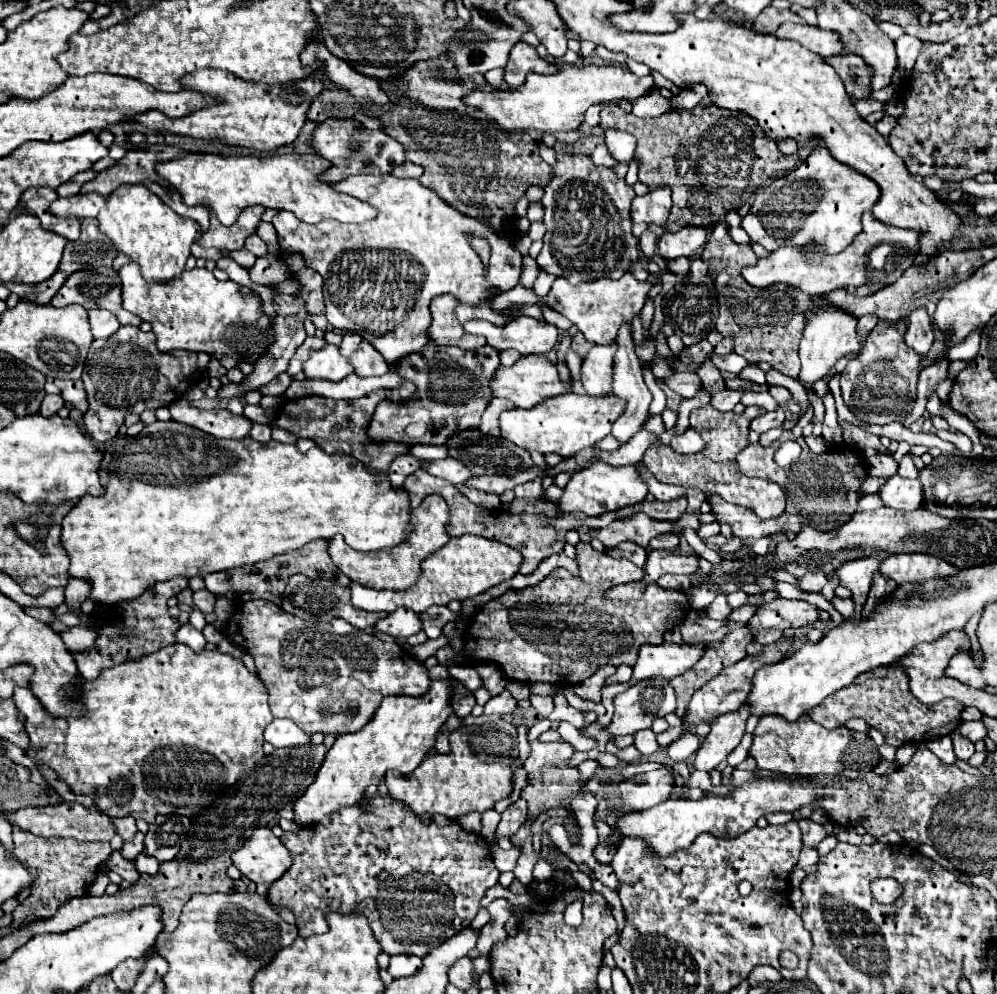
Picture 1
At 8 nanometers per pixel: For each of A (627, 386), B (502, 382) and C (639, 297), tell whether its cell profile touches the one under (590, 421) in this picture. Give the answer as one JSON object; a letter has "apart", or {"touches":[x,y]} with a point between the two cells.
{"A":{"touches":[622,413]},"B":{"touches":[542,401]},"C":"apart"}

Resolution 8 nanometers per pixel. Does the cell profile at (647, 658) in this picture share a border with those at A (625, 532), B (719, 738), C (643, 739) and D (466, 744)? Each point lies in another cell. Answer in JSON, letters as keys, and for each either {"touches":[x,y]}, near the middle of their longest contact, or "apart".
{"A":"apart","B":"apart","C":"apart","D":"apart"}

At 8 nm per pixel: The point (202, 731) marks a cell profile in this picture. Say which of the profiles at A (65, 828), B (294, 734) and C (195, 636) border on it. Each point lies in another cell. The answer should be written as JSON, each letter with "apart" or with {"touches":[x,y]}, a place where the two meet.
{"A":{"touches":[105,813]},"B":{"touches":[265,728]},"C":{"touches":[190,647]}}

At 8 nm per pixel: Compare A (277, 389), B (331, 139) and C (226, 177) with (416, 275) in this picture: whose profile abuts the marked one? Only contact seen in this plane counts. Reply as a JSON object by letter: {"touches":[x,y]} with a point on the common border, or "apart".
{"A":"apart","B":{"touches":[360,174]},"C":{"touches":[337,220]}}

